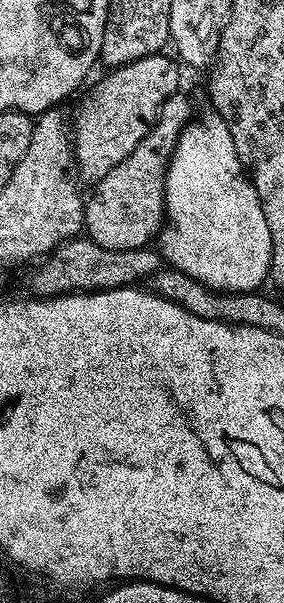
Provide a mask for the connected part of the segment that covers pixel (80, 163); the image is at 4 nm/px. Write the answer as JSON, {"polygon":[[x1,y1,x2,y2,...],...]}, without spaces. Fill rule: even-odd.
{"polygon":[[147,55,138,61,127,63,124,67,109,70,108,76,81,101,80,108,76,111,76,123,74,119,74,167,78,175,80,171,79,178,85,184,88,182,88,185,94,185,102,177,106,177,106,173,110,173,110,169,114,169,118,161,126,161,126,157,134,153,134,145,138,145,138,141,142,141,142,137,150,133,164,102,177,94,179,87,176,86,180,83,182,67,169,55]]}

